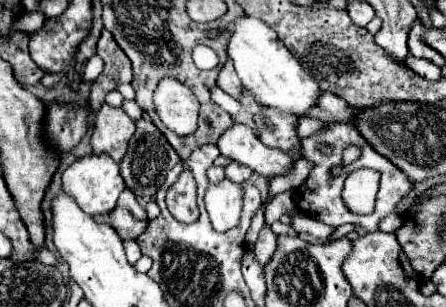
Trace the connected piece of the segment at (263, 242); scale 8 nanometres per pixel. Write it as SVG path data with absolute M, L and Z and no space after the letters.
M264 226L262 232L260 232L260 236L258 236L258 242L254 246L256 262L264 268L272 260L274 252L276 252L276 234L268 226Z

